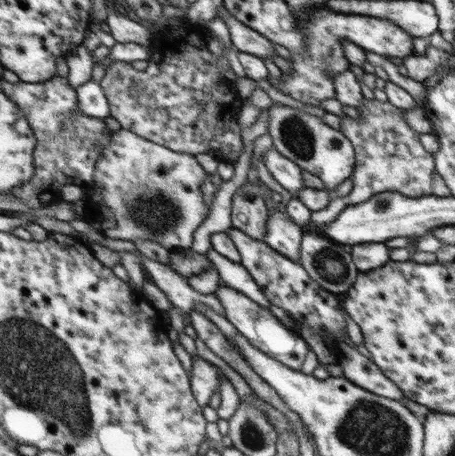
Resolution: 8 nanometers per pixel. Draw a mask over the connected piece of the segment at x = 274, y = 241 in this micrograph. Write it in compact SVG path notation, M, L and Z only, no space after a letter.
M277 207L270 211L266 221L266 236L263 241L292 262L300 263L305 228L294 220L290 221Z

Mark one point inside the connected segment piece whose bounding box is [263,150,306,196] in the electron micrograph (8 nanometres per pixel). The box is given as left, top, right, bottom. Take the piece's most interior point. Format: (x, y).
(287, 173)

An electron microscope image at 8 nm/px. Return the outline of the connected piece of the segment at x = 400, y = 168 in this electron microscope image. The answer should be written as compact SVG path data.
M362 98L362 107L358 111L364 121L346 116L341 119L340 126L343 134L351 140L355 148L355 172L351 175L354 187L346 196L333 196L326 208L311 212L310 221L317 227L334 221L346 206L360 204L372 195L384 191L396 191L412 198L432 195L435 160L433 154L423 148L420 135L405 121L404 114L410 110L396 108L388 101L379 102L376 98Z

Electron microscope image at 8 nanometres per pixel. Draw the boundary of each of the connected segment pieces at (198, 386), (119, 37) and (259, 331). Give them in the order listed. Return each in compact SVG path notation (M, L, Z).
M196 356L192 358L193 370L190 378L191 389L194 391L195 398L201 407L208 406L212 394L220 388L219 372L216 366L204 359Z
M123 11L112 12L105 22L110 27L110 34L117 43L132 42L136 45L150 46L152 42L152 30L144 28L140 22L134 23L133 19Z
M221 285L215 290L215 296L223 306L225 317L238 329L238 332L245 336L254 348L270 357L279 360L282 364L300 371L302 363L308 354L308 343L300 333L295 333L282 325L278 319L267 308L260 306L247 295L232 287Z

